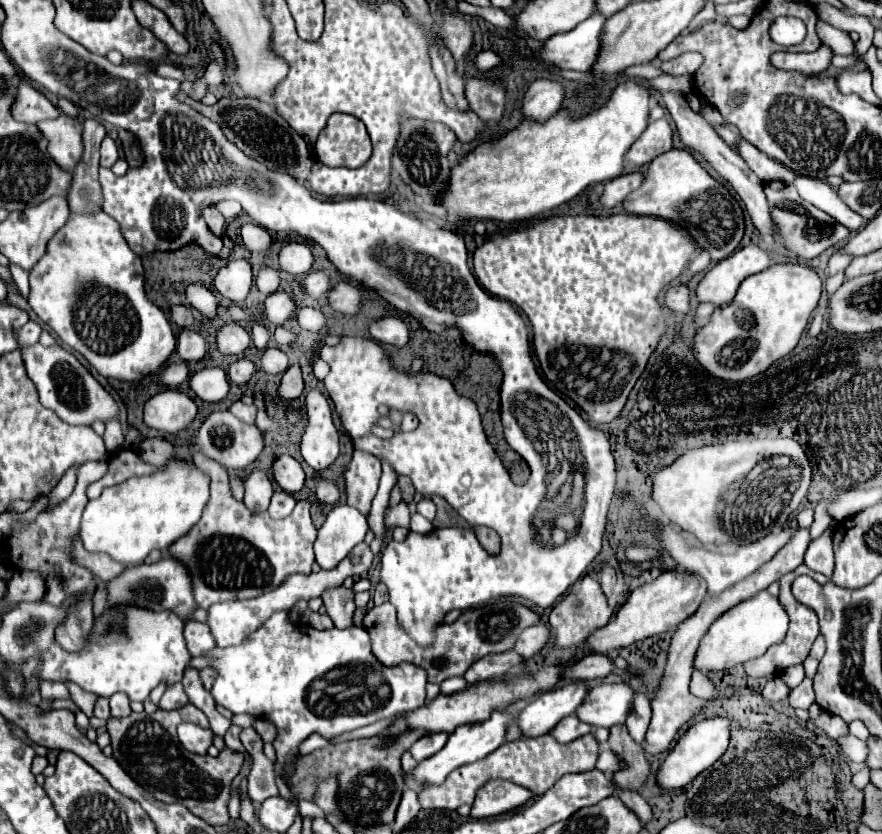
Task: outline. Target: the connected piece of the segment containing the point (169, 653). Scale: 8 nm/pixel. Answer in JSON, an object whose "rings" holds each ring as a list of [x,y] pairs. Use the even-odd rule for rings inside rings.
{"rings":[[[118,606],[94,620],[88,646],[82,652],[68,654],[60,644],[54,644],[42,660],[28,660],[22,666],[22,674],[30,676],[36,666],[42,666],[42,680],[70,680],[86,692],[104,698],[110,698],[116,692],[126,692],[130,700],[144,702],[160,682],[172,686],[182,680],[184,668],[192,658],[184,644],[182,630],[184,620],[168,610],[148,612],[136,606]]]}

